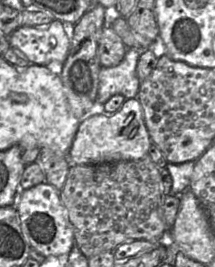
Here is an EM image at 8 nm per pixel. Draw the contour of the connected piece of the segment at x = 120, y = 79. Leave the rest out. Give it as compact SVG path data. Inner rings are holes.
M127 49L124 59L115 67L101 67L97 102L105 104L113 95L121 94L126 99L137 98L140 80L137 64L142 50Z

